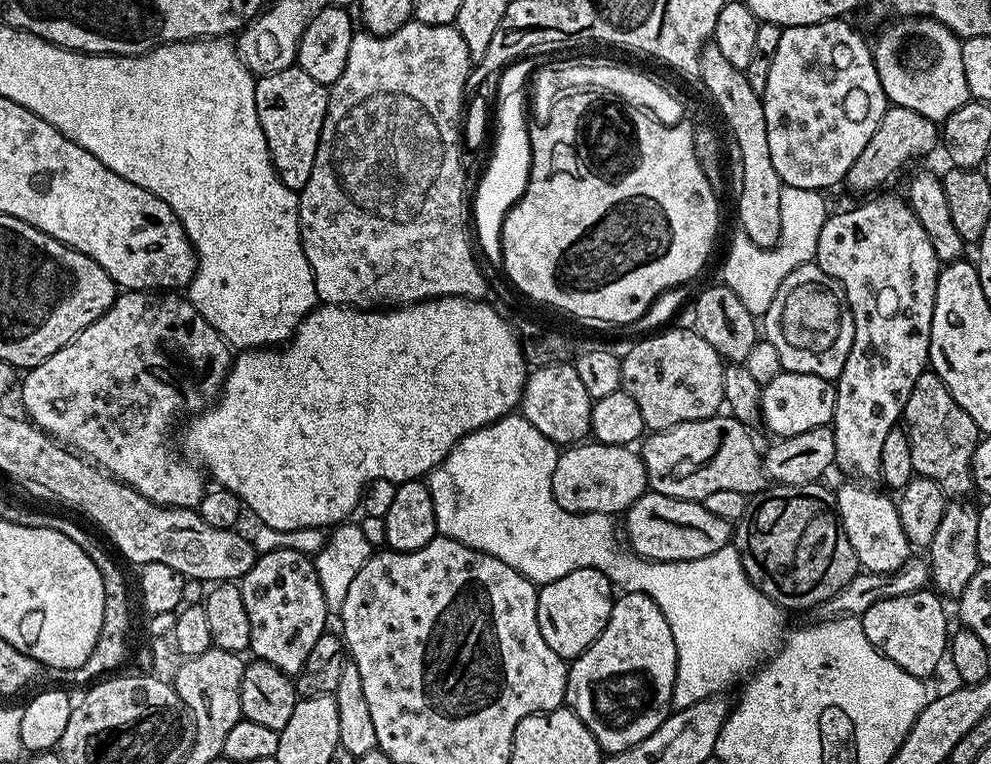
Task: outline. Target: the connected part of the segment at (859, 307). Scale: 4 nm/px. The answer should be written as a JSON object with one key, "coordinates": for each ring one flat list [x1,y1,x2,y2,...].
{"coordinates":[[880,196,868,198,861,208,852,208,849,212,840,212,829,215,828,220,822,226,822,234,818,234,818,246,814,263,826,274,830,274,830,278,839,280,840,285,844,287,844,293,848,299,848,308,852,311,852,321,856,329,854,330,854,338,850,346,850,354,846,358,846,366,842,370,840,379,835,381,836,401,834,402,834,418,831,422,832,433,834,434,834,446,836,447,835,467,841,468,844,472,849,472,849,477,859,478,861,481,868,482,871,476,880,471,880,455,882,454,882,446,886,443,886,434,890,434,892,428,897,427,901,423,904,415,904,407,906,406,906,398,910,398,910,390,914,390,914,382,918,382,918,378,926,371,928,364,928,351,930,350,930,326,932,325,932,311,934,310,934,302,936,301,936,287,938,286,938,274,942,267,942,261,934,254,934,246,930,242,930,234,926,234,926,230,918,222,918,218,914,214,914,210,908,205,907,199,896,196]]}

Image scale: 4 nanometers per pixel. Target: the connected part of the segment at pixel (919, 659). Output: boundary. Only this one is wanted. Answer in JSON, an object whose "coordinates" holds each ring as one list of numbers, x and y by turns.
{"coordinates":[[921,590,894,598,886,598,874,602,874,606,870,606,870,610,864,612,860,617,860,625,864,628,866,638,870,638,872,645,883,656,890,658,898,666,902,666,902,670,906,670,906,674,928,678,931,677,931,672,939,666,940,659,943,656,945,659,950,648,950,627,948,628,948,616,944,613,943,603,945,604,945,601,932,590]]}

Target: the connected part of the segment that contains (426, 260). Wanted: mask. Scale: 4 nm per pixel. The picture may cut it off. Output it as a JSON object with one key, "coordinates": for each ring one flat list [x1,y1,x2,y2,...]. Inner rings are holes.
{"coordinates":[[415,18,408,21,407,24,402,25,398,30,394,30,390,34,385,36,374,36,367,30,360,30,353,35,350,42,350,54,346,54,346,70,342,70,342,74,337,78,332,85,330,85,330,91,328,93,328,109,326,110,326,122,322,126,322,134,320,135,320,141,318,142,318,154,314,158,314,170,310,170,310,182,306,182,304,188,299,189,298,195,300,198,300,237,302,238,302,250,306,254,306,262,310,262,310,270,314,274,314,286,316,287,317,301,326,304,342,304,346,308,363,308,365,310,375,309,377,306,403,306,405,304,414,304,418,300,434,300,438,296,469,296,472,300,478,300,487,297,488,292,488,280,480,273,480,268,476,265,476,260,472,257,472,246,474,250,474,244,471,240,468,241,468,234,470,238,470,208,466,203,464,205,464,181,466,180,466,166,465,157,462,152,454,152,454,154,444,154,440,158,454,158,454,160,440,160,438,162,438,156,434,156,432,162,422,162,418,160,418,156,410,156,410,130,412,132,422,132,422,136,426,138,426,142,438,142,440,144,462,144,462,117,466,111,466,95,464,96,464,87,468,84,468,71,474,67,474,61,470,50,466,46,465,39,462,38,462,34,458,34,458,30,455,26,450,24,443,24,442,26,430,26,429,24,423,24,418,22],[436,166,440,166,440,170,454,170,456,174,420,174,420,172,434,172]]}

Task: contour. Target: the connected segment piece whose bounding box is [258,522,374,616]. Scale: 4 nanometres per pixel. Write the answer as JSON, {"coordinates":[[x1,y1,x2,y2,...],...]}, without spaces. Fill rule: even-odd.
{"coordinates":[[342,522,330,533,330,538,324,544,325,533,319,528,299,528,296,532,279,532,273,528,261,531,258,548,260,552,273,552,278,548,293,548,305,554,315,554,313,564,318,574,319,585,322,586,323,597,326,598,329,615,336,616,347,600,346,593,354,582,354,577,365,562,374,554,374,545,367,541,366,534,356,522],[353,523,353,524,352,524],[322,547,317,554,316,551]]}

